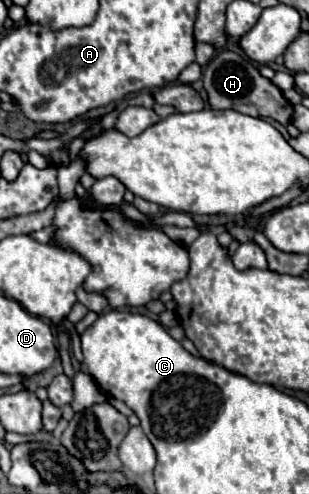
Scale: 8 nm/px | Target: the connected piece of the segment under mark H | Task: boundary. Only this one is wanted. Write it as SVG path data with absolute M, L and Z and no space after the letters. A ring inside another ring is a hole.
M230 49L218 51L216 57L212 57L210 63L206 65L202 79L212 109L234 109L252 117L272 117L282 125L290 123L292 105L286 101L282 91L270 79L260 75L256 63L248 59L244 53L236 53Z

